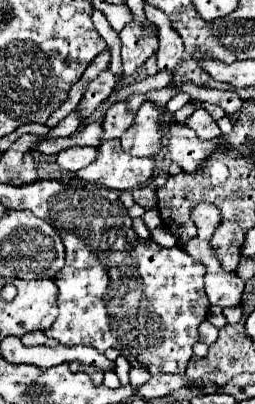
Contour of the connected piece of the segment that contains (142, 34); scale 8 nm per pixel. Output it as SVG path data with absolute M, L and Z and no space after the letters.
M131 22L121 30L119 38L121 38L123 78L133 76L145 64L145 60L157 52L159 40L153 32L155 32L155 26L141 28L137 22Z

